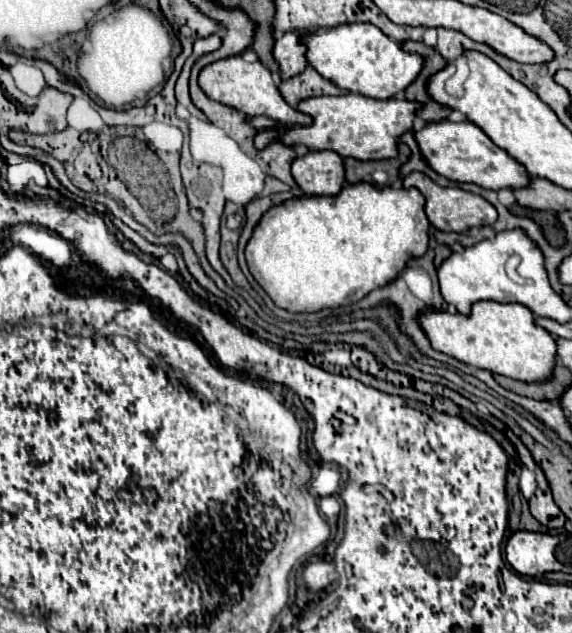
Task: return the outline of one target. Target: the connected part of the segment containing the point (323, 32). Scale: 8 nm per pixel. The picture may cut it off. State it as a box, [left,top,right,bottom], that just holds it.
[300,23,422,99]

